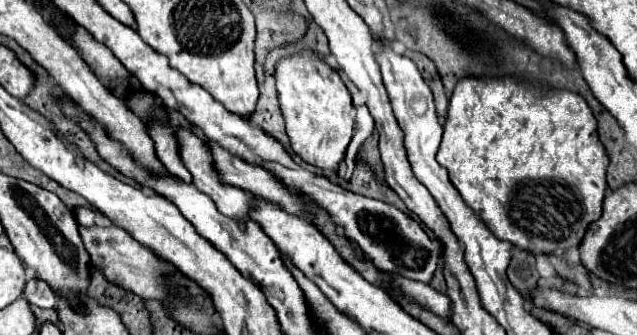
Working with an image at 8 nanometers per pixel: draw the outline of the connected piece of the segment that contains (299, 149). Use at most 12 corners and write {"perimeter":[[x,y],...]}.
{"perimeter":[[311,51],[277,63],[293,153],[337,173],[351,95]]}

